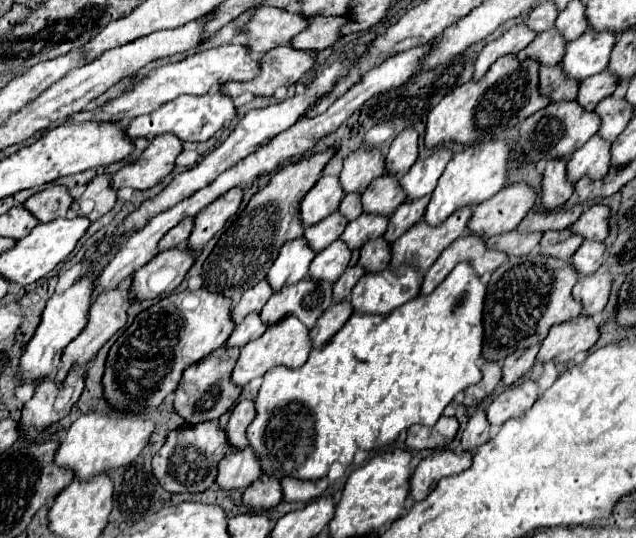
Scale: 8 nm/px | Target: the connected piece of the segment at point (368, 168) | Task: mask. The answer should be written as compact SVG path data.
M359 148L343 160L341 186L345 192L365 192L371 180L385 174L385 156L375 148Z

